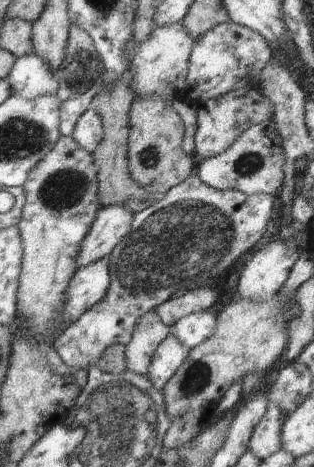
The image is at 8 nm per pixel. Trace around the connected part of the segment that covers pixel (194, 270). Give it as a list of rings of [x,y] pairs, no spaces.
[[[196,171],[190,173],[182,183],[169,189],[167,193],[150,207],[135,213],[131,231],[114,247],[109,255],[109,286],[106,295],[85,311],[82,317],[54,338],[53,346],[62,361],[71,369],[88,369],[98,365],[100,355],[111,345],[128,345],[136,321],[146,312],[170,298],[187,292],[188,285],[202,285],[202,259],[204,259],[204,281],[222,275],[244,251],[255,250],[255,245],[267,238],[266,227],[274,211],[276,195],[246,195],[236,190],[222,191],[206,185]]]

